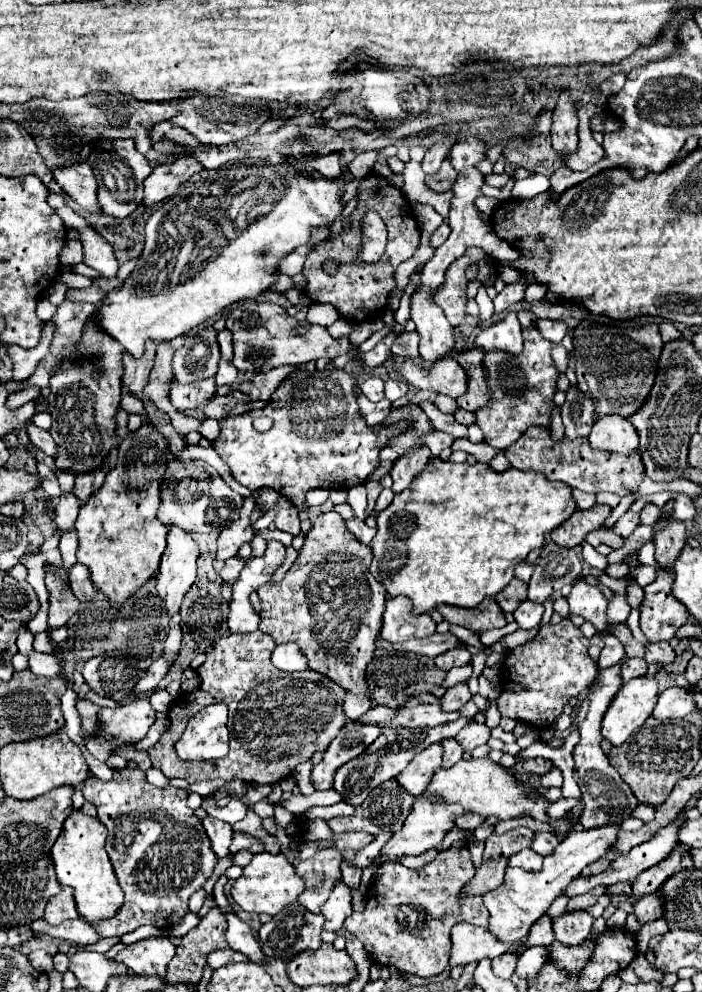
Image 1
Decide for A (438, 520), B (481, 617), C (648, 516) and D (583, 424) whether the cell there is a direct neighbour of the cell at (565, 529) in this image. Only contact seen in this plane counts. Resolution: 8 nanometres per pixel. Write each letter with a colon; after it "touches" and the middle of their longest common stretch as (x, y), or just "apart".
A: touches (561, 523)
B: apart
C: apart
D: apart

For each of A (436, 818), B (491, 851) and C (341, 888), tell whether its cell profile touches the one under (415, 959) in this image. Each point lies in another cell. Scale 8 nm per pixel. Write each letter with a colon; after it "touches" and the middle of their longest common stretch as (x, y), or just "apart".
A: touches (387, 861)
B: touches (463, 887)
C: touches (346, 918)

